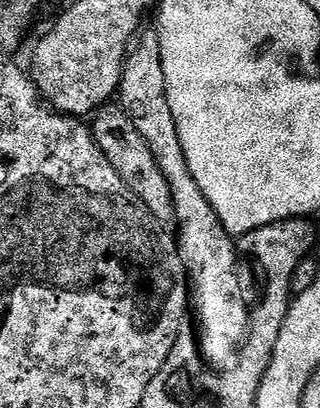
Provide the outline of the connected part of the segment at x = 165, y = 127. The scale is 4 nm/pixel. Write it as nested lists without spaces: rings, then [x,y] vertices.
[[[149,34],[149,36],[142,35],[140,39],[132,45],[131,51],[125,58],[125,69],[123,70],[123,78],[121,79],[121,86],[119,89],[119,106],[127,114],[127,118],[131,118],[131,122],[135,122],[135,130],[139,130],[139,134],[143,134],[143,138],[147,142],[147,146],[151,146],[151,154],[155,154],[155,162],[159,162],[159,170],[163,170],[163,178],[167,178],[167,182],[171,186],[171,198],[175,202],[175,214],[177,219],[175,221],[175,239],[177,241],[177,248],[181,252],[181,260],[185,263],[185,271],[191,277],[191,292],[195,297],[195,308],[197,304],[197,324],[201,327],[199,331],[199,352],[203,357],[206,365],[210,369],[222,368],[228,370],[237,362],[237,354],[241,350],[242,344],[245,343],[249,330],[251,327],[251,304],[245,301],[245,284],[241,281],[241,268],[237,265],[237,256],[239,257],[239,248],[235,243],[234,237],[230,236],[229,231],[223,227],[220,218],[215,214],[215,210],[211,206],[211,202],[207,202],[207,198],[203,194],[203,190],[199,190],[199,186],[195,182],[195,178],[191,174],[191,170],[187,166],[187,158],[183,154],[183,146],[179,142],[179,134],[181,129],[175,126],[175,114],[171,114],[171,102],[167,98],[167,78],[163,74],[163,58],[161,57],[161,45],[156,35]]]

